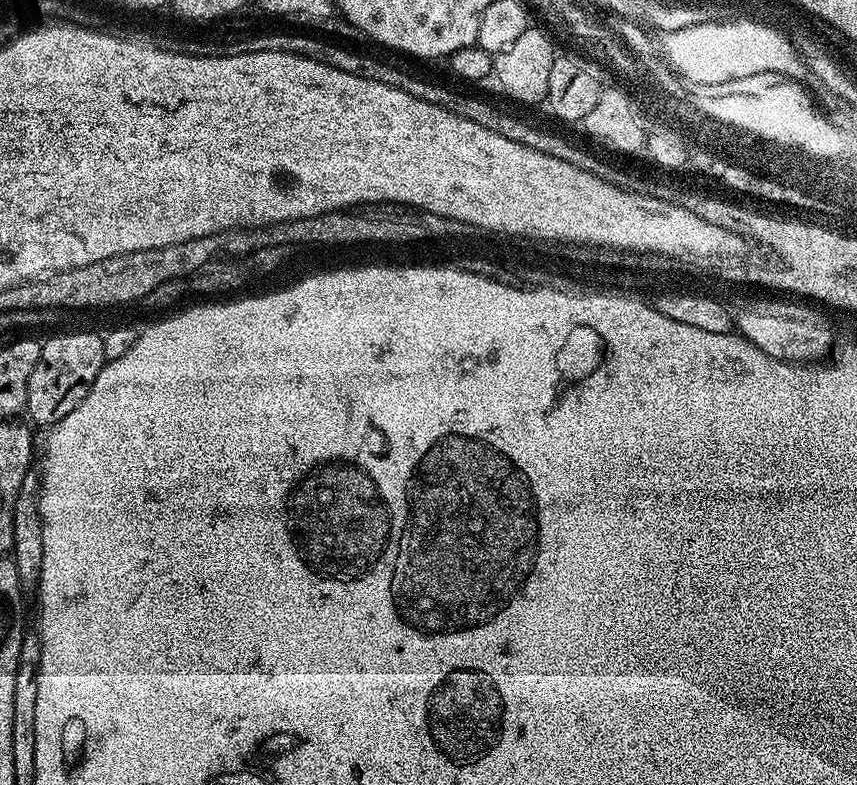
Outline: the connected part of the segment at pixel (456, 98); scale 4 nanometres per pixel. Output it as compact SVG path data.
M305 34L301 40L274 40L276 52L278 46L288 46L288 51L296 48L296 56L310 58L310 52L314 52L314 60L322 62L326 66L334 66L343 72L349 72L355 76L361 76L374 82L382 82L386 86L394 86L398 90L406 90L406 94L414 94L414 98L422 98L434 106L442 106L470 122L478 122L478 126L486 126L486 130L494 130L502 134L502 138L510 138L522 146L530 146L530 150L538 150L542 154L550 154L554 158L562 158L562 162L570 162L582 170L590 171L594 168L594 162L600 161L599 155L590 152L583 152L576 144L571 144L568 140L563 140L560 136L555 136L552 132L547 132L544 128L535 128L532 124L527 124L524 120L519 120L516 116L507 116L504 112L499 112L492 104L487 104L484 100L475 100L472 96L463 96L460 92L455 92L452 88L443 88L440 84L431 84L428 80L419 80L416 76L411 76L408 72L403 72L400 68L391 68L388 64L383 64L380 60L375 60L372 56L363 56L360 52L351 52L348 48L343 48L340 44L331 44L328 38L321 38L316 34Z

